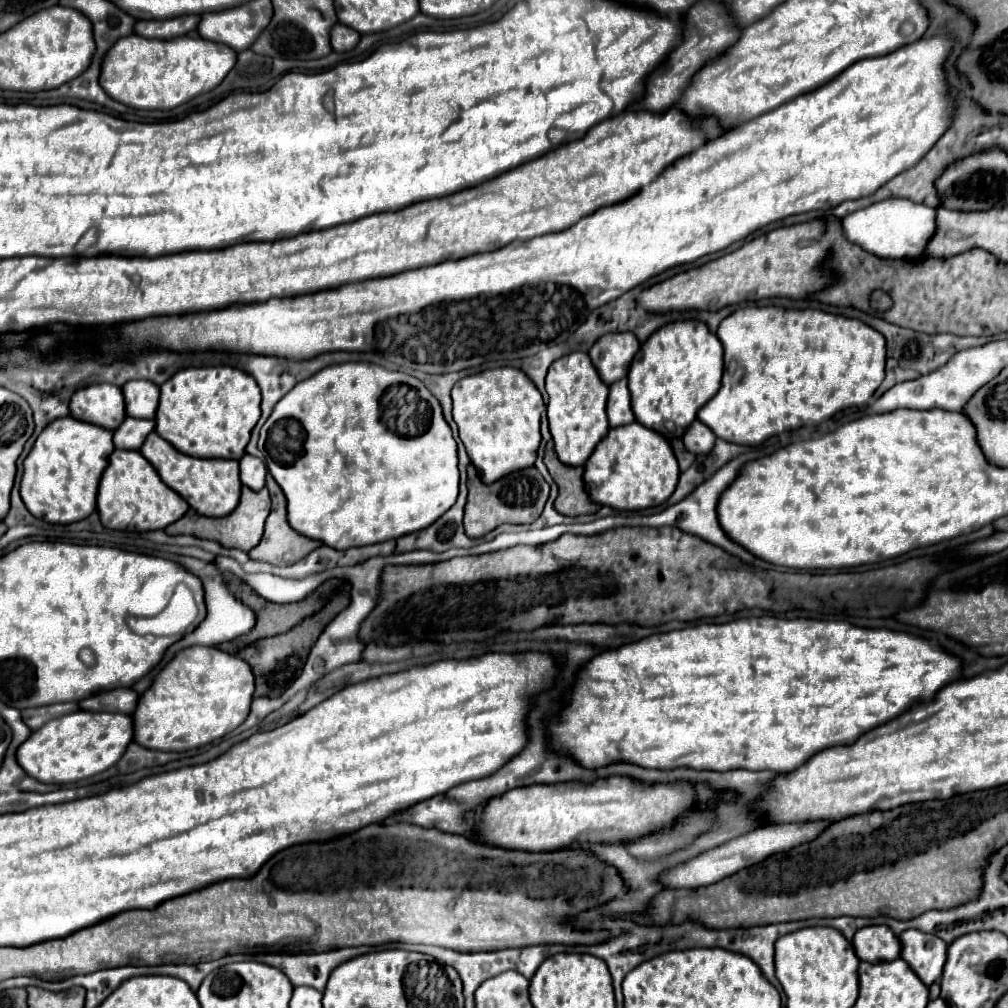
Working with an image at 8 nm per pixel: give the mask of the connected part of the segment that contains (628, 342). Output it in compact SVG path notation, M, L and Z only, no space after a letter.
M613 332L601 336L589 350L591 362L605 384L613 384L627 376L629 364L639 350L639 340L631 332Z

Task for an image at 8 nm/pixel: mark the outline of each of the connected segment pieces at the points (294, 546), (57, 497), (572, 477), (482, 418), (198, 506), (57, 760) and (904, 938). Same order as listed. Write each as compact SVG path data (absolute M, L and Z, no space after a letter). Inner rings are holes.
M267 474L267 488L273 500L271 514L267 516L265 522L265 534L249 554L255 560L261 562L271 562L273 566L287 566L299 562L299 558L305 558L311 550L319 548L319 540L305 538L297 534L289 524L287 524L287 510L285 510L285 496L277 482L273 480L271 474Z
M71 416L51 422L39 434L39 438L33 444L33 450L23 462L25 470L23 470L23 480L21 480L21 498L27 510L31 510L35 518L45 520L49 524L71 524L71 522L87 518L95 510L95 498L97 498L97 486L99 486L101 474L109 464L111 452L115 450L111 442L111 434L113 432L107 428L75 420Z
M553 444L547 446L545 452L545 466L551 474L551 478L559 486L559 496L555 500L555 510L565 516L579 516L579 514L593 514L599 504L591 502L587 498L587 492L583 490L583 468L571 468L563 462L559 462Z
M505 366L465 376L455 384L451 398L459 438L485 484L535 464L537 448L541 444L539 426L545 402L525 372Z
M151 432L141 446L141 454L153 464L153 468L159 472L161 480L173 488L177 494L185 498L185 502L195 508L201 516L213 516L221 518L231 514L239 504L239 462L237 460L203 460L193 458L183 452L177 452L167 440L163 440L157 432Z
M77 710L63 718L55 718L47 722L47 726L31 732L31 736L17 748L17 762L27 776L43 784L71 784L115 766L131 740L131 716Z
M905 930L901 936L901 958L915 970L925 986L931 986L945 966L947 944L941 938L919 930Z

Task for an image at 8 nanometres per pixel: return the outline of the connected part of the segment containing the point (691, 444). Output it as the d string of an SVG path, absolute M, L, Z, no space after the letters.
M699 420L691 422L691 426L687 428L687 434L683 436L685 448L693 454L707 454L713 448L715 440L717 440L717 436L713 434L713 430Z

